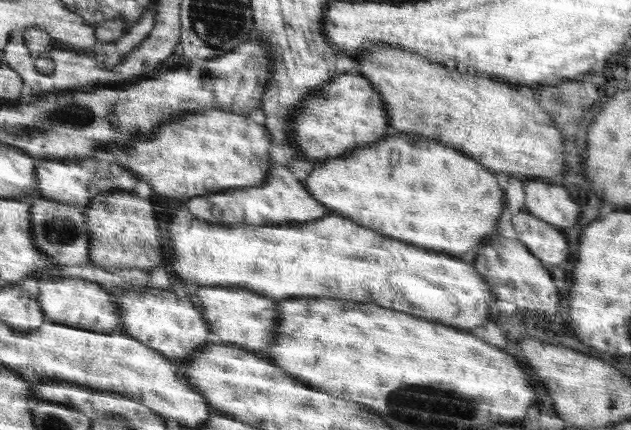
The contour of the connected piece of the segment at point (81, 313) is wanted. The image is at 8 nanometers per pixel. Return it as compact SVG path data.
M72 277L43 278L38 281L38 287L36 301L43 308L46 320L105 333L110 333L119 326L120 316L116 312L115 291L109 292L107 287L101 286L100 283Z

